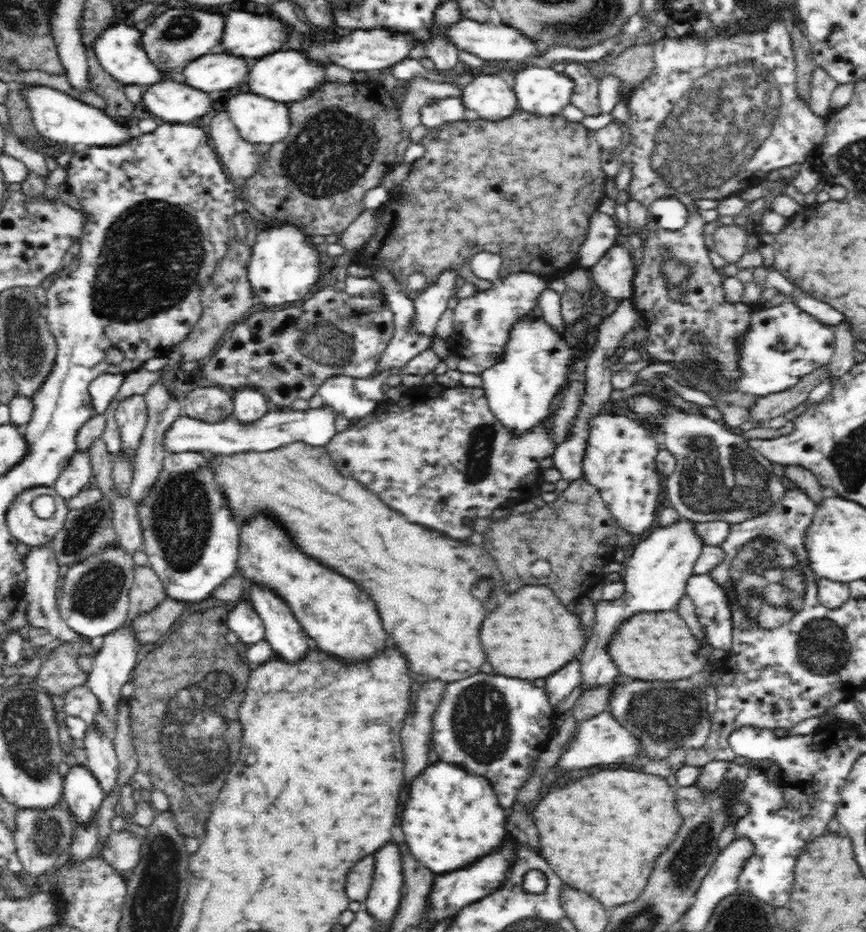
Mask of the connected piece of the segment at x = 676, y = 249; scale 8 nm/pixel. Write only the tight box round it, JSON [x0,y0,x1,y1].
[630,218,753,378]

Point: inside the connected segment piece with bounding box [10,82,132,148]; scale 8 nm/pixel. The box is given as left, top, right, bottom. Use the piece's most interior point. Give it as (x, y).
(60, 119)

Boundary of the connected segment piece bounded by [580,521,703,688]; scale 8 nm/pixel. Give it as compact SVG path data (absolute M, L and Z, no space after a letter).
M688 521L674 523L668 528L653 528L651 534L635 546L625 569L626 574L621 578L623 594L617 600L600 601L596 605L596 624L589 632L588 642L585 642L580 656L585 688L608 682L618 674L618 666L612 660L608 646L624 622L641 613L660 613L678 608L680 600L686 595L687 579L693 573L692 566L702 547Z

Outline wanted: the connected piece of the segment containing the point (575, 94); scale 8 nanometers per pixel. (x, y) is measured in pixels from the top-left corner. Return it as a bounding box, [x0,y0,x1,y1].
[564,62,600,115]

